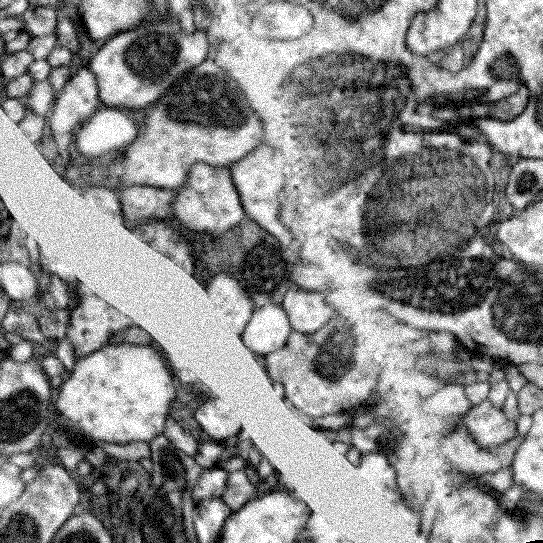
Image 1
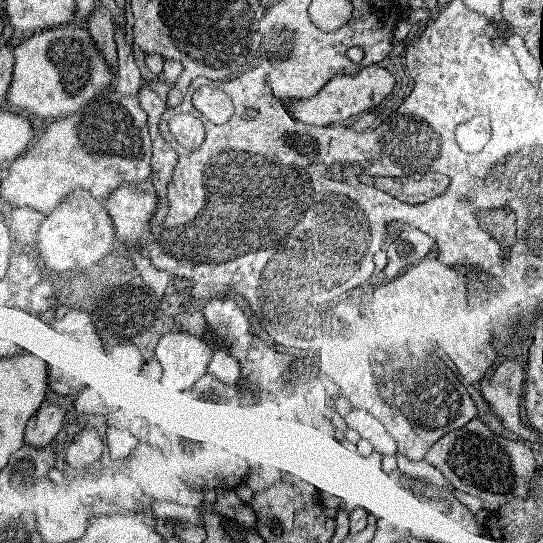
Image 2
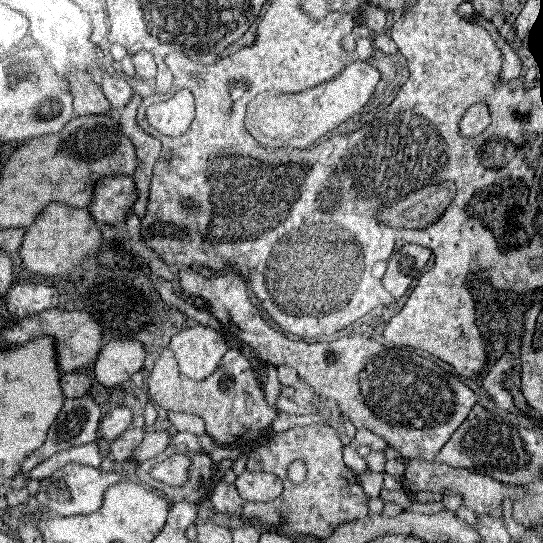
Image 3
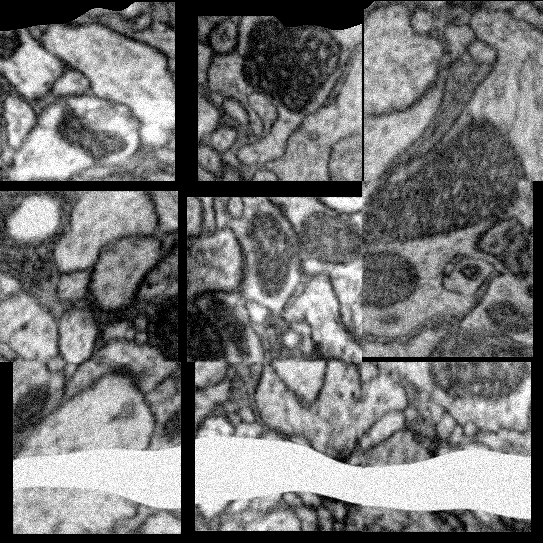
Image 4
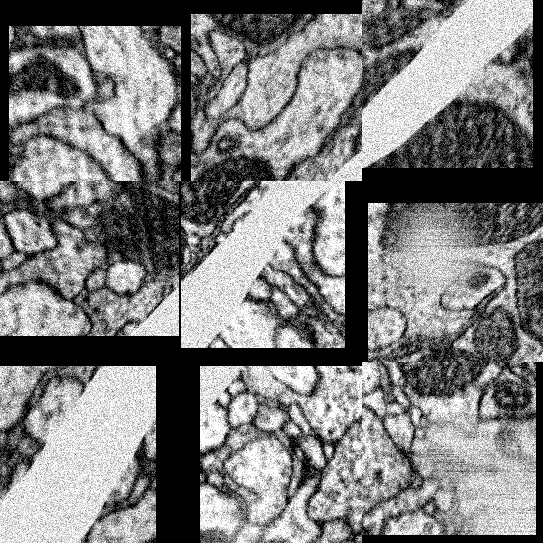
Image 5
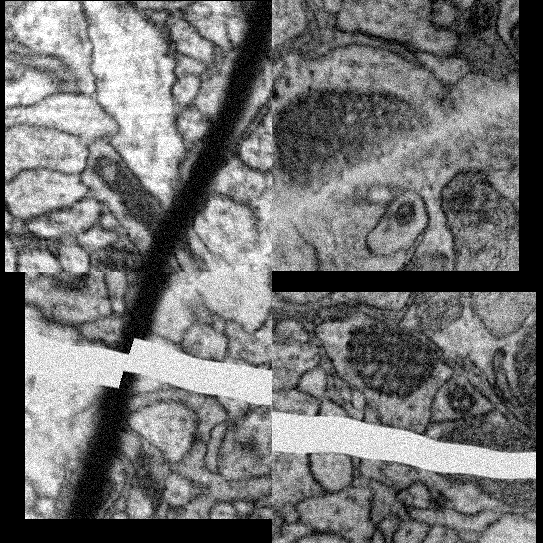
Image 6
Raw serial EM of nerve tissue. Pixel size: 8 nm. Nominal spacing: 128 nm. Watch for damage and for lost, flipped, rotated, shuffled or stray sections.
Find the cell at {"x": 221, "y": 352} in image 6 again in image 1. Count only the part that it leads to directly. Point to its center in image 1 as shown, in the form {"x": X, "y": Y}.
{"x": 240, "y": 489}

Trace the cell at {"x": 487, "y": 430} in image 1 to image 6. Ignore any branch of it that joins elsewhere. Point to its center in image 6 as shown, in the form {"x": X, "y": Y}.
{"x": 275, "y": 457}

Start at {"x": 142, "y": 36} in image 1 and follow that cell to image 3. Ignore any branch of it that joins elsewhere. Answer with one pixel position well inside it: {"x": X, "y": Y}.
{"x": 21, "y": 98}

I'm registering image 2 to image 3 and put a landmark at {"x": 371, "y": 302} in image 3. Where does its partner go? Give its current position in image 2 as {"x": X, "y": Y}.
{"x": 365, "y": 279}

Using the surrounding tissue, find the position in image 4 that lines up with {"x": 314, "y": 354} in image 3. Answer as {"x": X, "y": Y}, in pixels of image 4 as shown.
{"x": 392, "y": 350}

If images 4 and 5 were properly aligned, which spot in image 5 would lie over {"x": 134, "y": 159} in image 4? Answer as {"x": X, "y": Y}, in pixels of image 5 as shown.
{"x": 105, "y": 121}

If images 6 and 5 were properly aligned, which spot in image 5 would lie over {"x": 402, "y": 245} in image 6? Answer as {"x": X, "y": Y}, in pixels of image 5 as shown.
{"x": 476, "y": 299}

